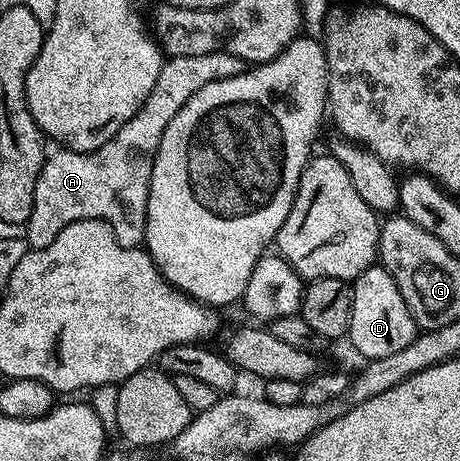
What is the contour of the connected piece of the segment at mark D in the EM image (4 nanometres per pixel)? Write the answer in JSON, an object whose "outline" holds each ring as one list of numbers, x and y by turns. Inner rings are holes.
{"outline":[[379,263,363,271,351,282,353,298,351,299,351,323,347,339,370,361,383,359,400,351,418,337,419,326,411,315,395,279]]}

